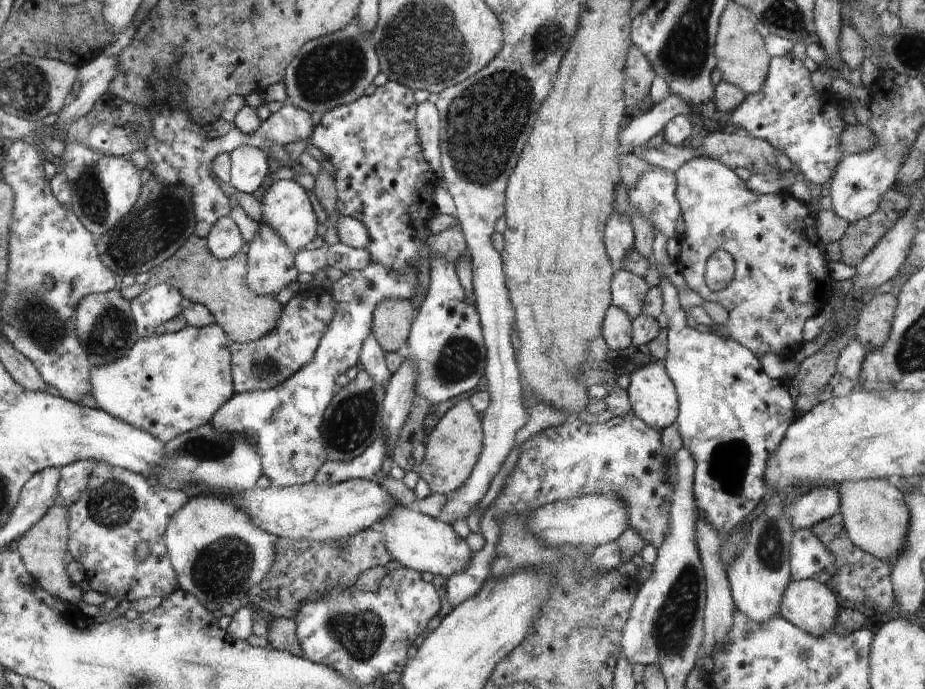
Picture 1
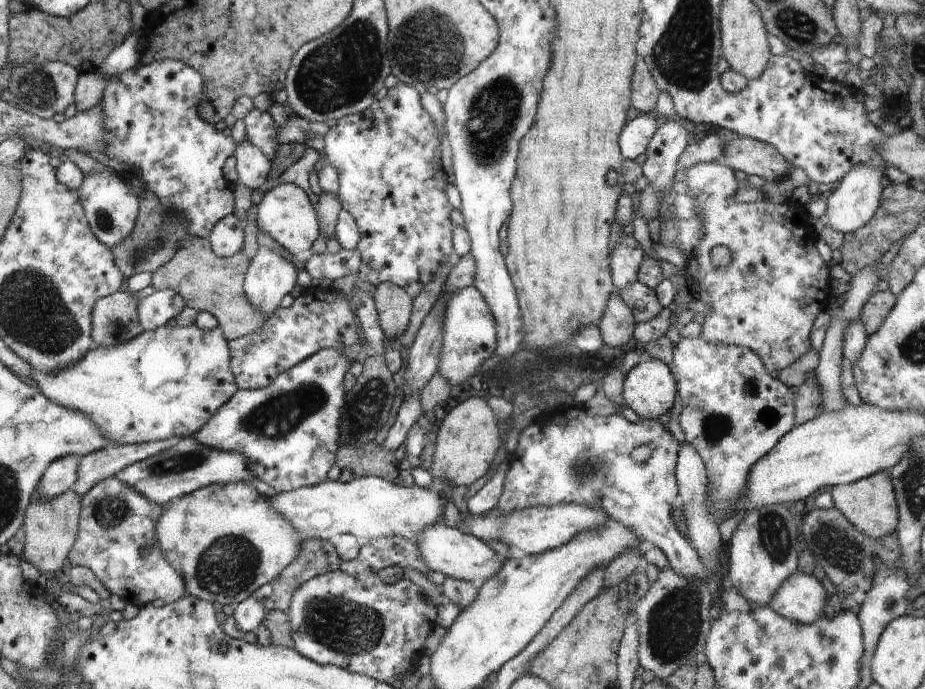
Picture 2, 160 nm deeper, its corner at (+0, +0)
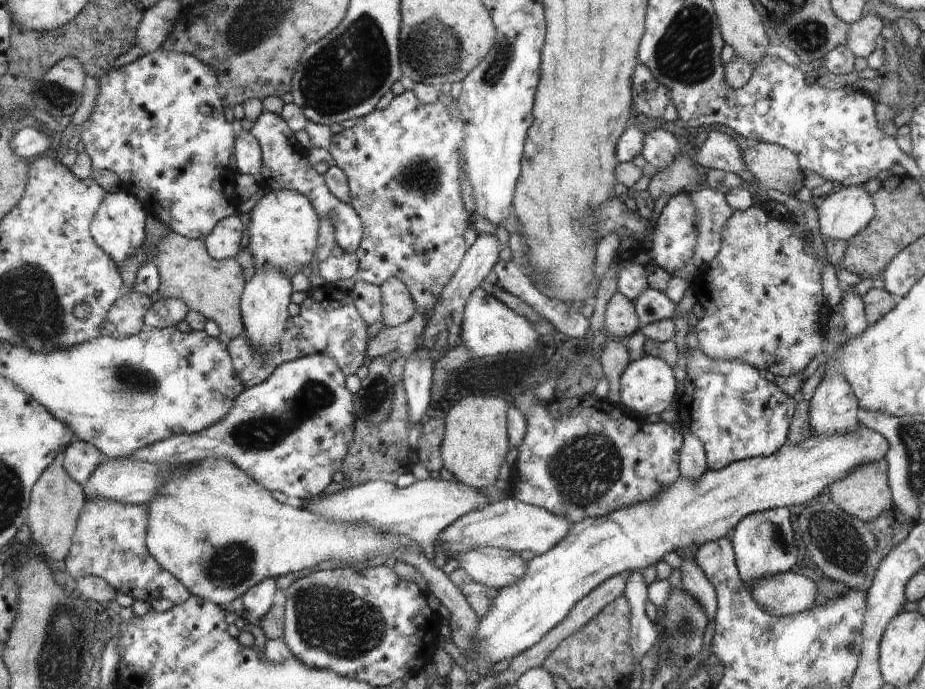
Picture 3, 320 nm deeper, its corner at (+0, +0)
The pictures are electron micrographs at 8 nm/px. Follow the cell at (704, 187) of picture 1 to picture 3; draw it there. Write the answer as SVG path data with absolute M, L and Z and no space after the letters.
M756 203L748 210L733 211L732 216L725 222L725 225L721 229L722 240L718 254L707 265L699 268L698 274L691 285L691 289L696 293L697 302L706 311L704 317L698 321L693 329L697 334L699 349L712 360L739 360L757 368L760 372L772 372L775 377L787 377L802 373L808 366L810 360L822 352L821 344L822 340L824 340L822 336L828 333L828 322L832 308L823 296L822 264L820 264L814 254L806 252L804 247L807 241L797 235L796 220L794 220L794 215L792 214L788 214L780 220L780 218L774 218L772 214L768 214L766 210L760 209L758 203Z

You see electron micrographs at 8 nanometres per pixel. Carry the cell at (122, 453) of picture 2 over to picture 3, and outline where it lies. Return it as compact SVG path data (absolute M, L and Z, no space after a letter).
M325 353L308 355L279 364L274 374L259 385L247 387L236 400L232 411L220 423L208 427L199 434L172 435L160 443L141 448L128 459L164 463L168 465L189 465L208 457L224 457L234 461L248 472L264 488L284 492L286 496L303 498L307 501L320 496L332 482L332 474L342 468L342 458L352 442L354 406L352 393L346 389L342 368Z

